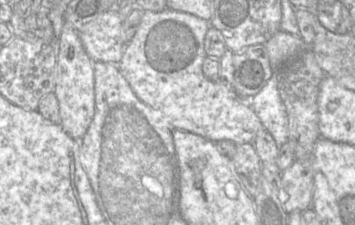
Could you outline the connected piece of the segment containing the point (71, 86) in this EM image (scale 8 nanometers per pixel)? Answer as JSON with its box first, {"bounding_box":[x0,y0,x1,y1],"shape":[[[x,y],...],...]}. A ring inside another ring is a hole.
{"bounding_box":[54,22,95,140],"shape":[[[64,22],[58,42],[54,94],[59,103],[60,125],[74,140],[86,134],[95,113],[95,84],[93,61],[87,55],[79,32]]]}

